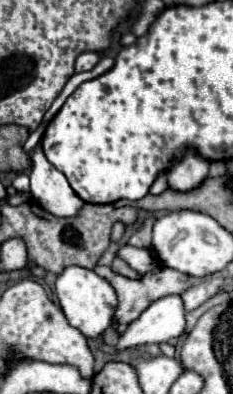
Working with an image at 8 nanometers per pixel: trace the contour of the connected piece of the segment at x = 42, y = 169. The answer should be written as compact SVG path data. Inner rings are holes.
M43 121L39 128L30 133L23 146L33 159L33 167L29 171L31 195L33 195L33 201L39 203L49 213L57 217L75 217L79 215L85 203L71 189L67 177L61 171L57 171L43 153L41 140L48 124Z

